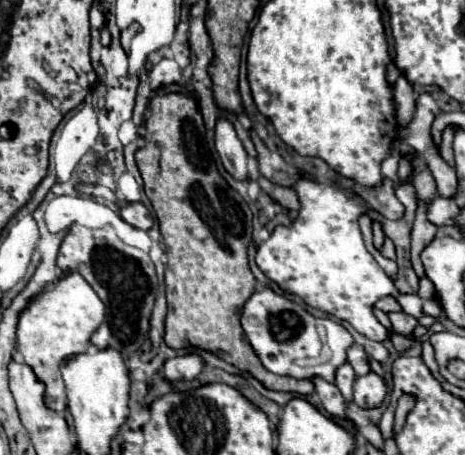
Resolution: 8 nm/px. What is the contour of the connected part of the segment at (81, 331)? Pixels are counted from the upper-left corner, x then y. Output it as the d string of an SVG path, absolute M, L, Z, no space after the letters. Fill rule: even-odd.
M67 273L51 289L39 293L27 311L23 311L17 325L17 351L25 363L35 371L37 379L45 385L45 405L57 413L65 411L65 387L61 381L61 363L75 355L85 353L89 339L105 319L105 305L95 295L91 285L79 273Z

